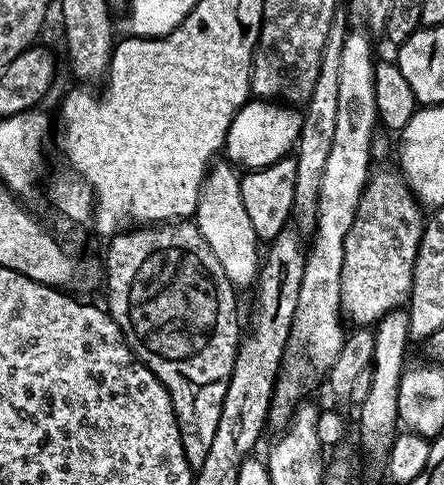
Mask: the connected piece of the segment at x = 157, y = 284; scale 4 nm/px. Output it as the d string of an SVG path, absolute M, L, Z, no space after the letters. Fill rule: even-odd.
M189 219L153 226L134 226L109 237L106 248L106 300L110 316L120 326L126 343L138 360L165 386L178 419L180 438L191 469L204 466L216 426L220 426L220 410L238 353L238 300L224 266L220 266L212 246L200 234L198 225Z

